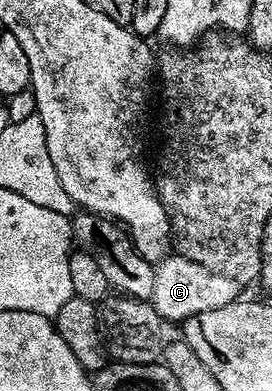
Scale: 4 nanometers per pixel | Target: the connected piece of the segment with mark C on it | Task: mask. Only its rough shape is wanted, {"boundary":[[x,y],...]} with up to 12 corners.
{"boundary":[[189,257],[155,264],[149,301],[179,325],[234,303],[240,284]]}

